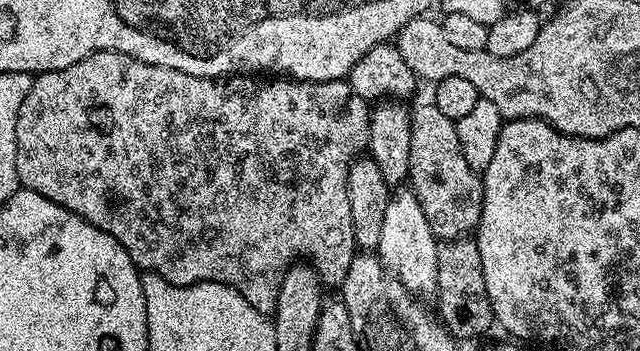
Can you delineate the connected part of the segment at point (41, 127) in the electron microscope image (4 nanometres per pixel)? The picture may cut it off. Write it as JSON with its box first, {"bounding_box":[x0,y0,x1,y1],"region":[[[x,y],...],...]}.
{"bounding_box":[16,50,371,315],"region":[[[96,50],[84,60],[72,64],[68,68],[50,70],[46,74],[39,74],[34,78],[32,88],[28,96],[24,98],[24,104],[20,106],[20,116],[16,122],[16,144],[18,152],[16,154],[16,168],[18,169],[19,183],[25,189],[36,192],[64,208],[73,210],[84,220],[88,220],[96,228],[111,234],[118,243],[128,252],[128,256],[134,261],[139,271],[159,274],[164,280],[168,280],[177,286],[194,286],[198,282],[223,282],[226,286],[231,286],[233,290],[240,291],[243,296],[262,314],[269,315],[278,305],[278,289],[283,275],[291,266],[299,260],[308,260],[309,265],[318,271],[319,278],[323,283],[340,284],[346,279],[352,260],[356,253],[354,244],[354,233],[352,232],[352,207],[348,204],[348,174],[354,159],[359,157],[369,147],[370,136],[370,112],[371,107],[367,99],[360,97],[356,91],[350,87],[349,81],[339,80],[336,82],[304,82],[301,80],[270,80],[274,82],[261,82],[258,76],[227,76],[225,78],[201,78],[185,74],[179,70],[173,70],[167,66],[157,66],[148,64],[144,60],[136,60],[127,54],[121,54],[118,50]]]}

